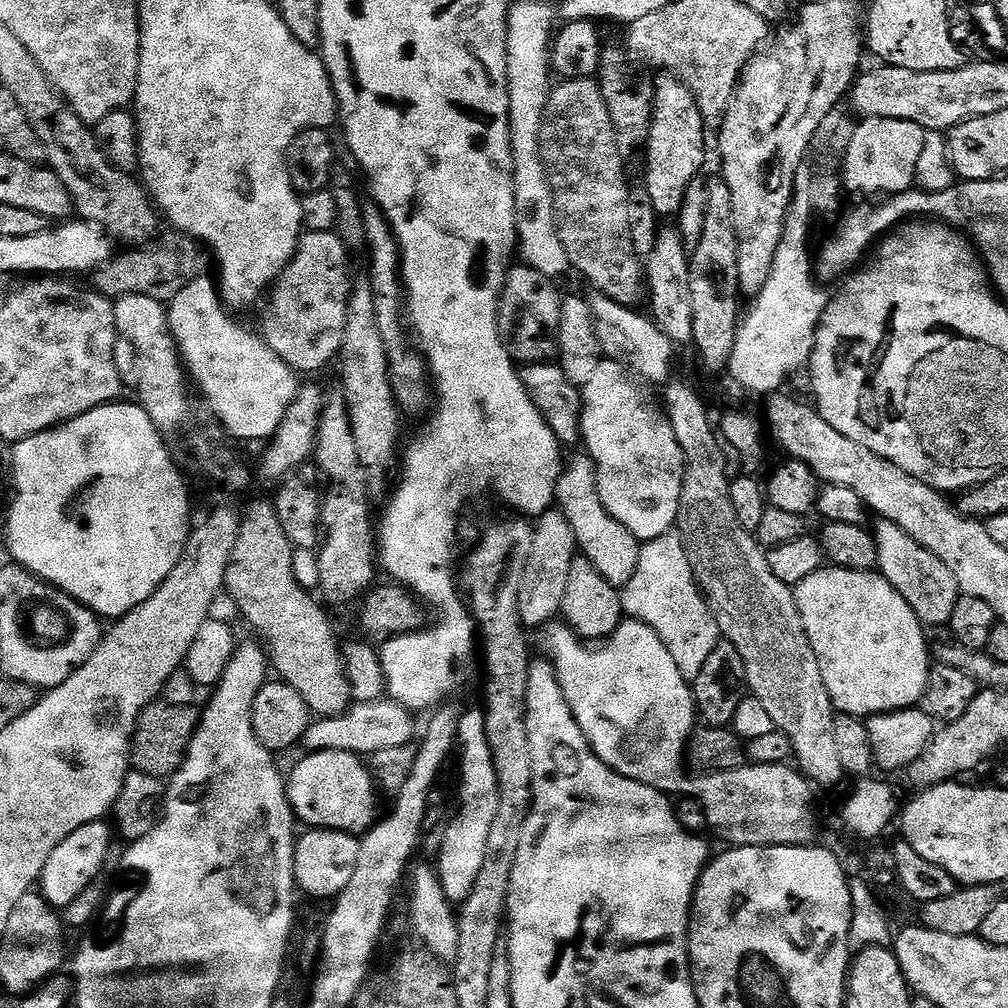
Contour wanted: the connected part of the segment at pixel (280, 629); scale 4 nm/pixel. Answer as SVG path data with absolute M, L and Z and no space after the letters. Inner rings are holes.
M271 499L254 501L249 506L248 513L243 513L240 522L238 542L234 546L234 554L228 563L224 579L226 596L236 603L236 608L244 615L245 622L264 639L262 644L275 675L285 684L294 686L298 694L302 694L302 702L306 702L313 717L340 716L347 712L353 703L350 682L344 669L342 640L336 637L336 628L332 625L331 618L323 612L325 609L318 603L317 597L298 582L294 570L295 561L296 552L290 538L286 538L286 530L282 530L282 522L278 522L275 503Z

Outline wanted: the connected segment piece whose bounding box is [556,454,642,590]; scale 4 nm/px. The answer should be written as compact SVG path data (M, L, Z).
M581 454L581 456L574 457L569 464L567 461L566 467L561 471L556 483L556 500L560 511L566 514L566 520L570 522L570 530L574 530L577 549L586 558L590 558L590 562L594 562L598 574L602 574L602 578L606 578L606 582L610 582L610 586L622 590L626 586L626 582L630 582L630 578L634 578L634 570L638 570L638 558L642 544L641 541L634 538L634 534L630 534L630 530L626 530L626 526L622 526L622 522L618 522L618 518L614 518L606 510L596 481L596 463L593 462L591 456Z

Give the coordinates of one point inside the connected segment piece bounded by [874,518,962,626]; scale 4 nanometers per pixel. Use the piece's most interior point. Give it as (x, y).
(922, 578)

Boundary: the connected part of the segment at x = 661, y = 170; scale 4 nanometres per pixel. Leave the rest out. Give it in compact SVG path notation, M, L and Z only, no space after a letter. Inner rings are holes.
M660 74L654 80L652 125L648 131L648 169L644 172L643 187L648 189L650 202L657 217L679 217L682 202L690 182L701 175L704 168L704 127L696 96L675 74Z

